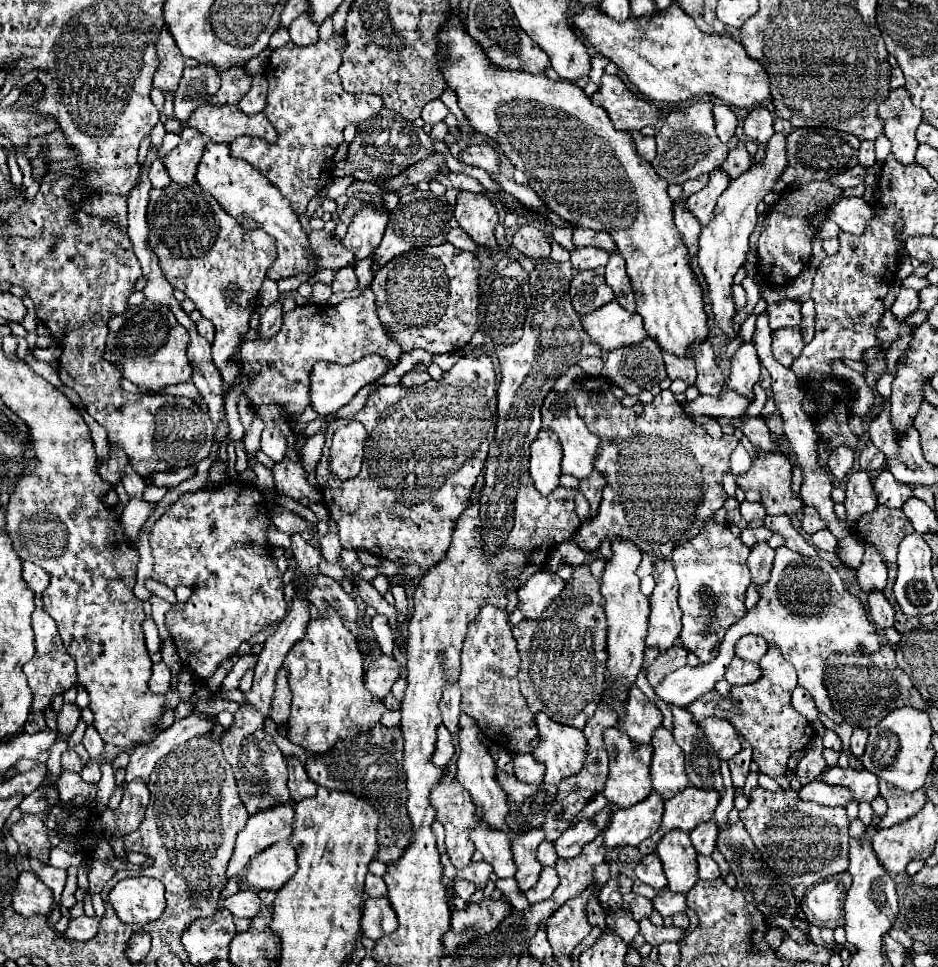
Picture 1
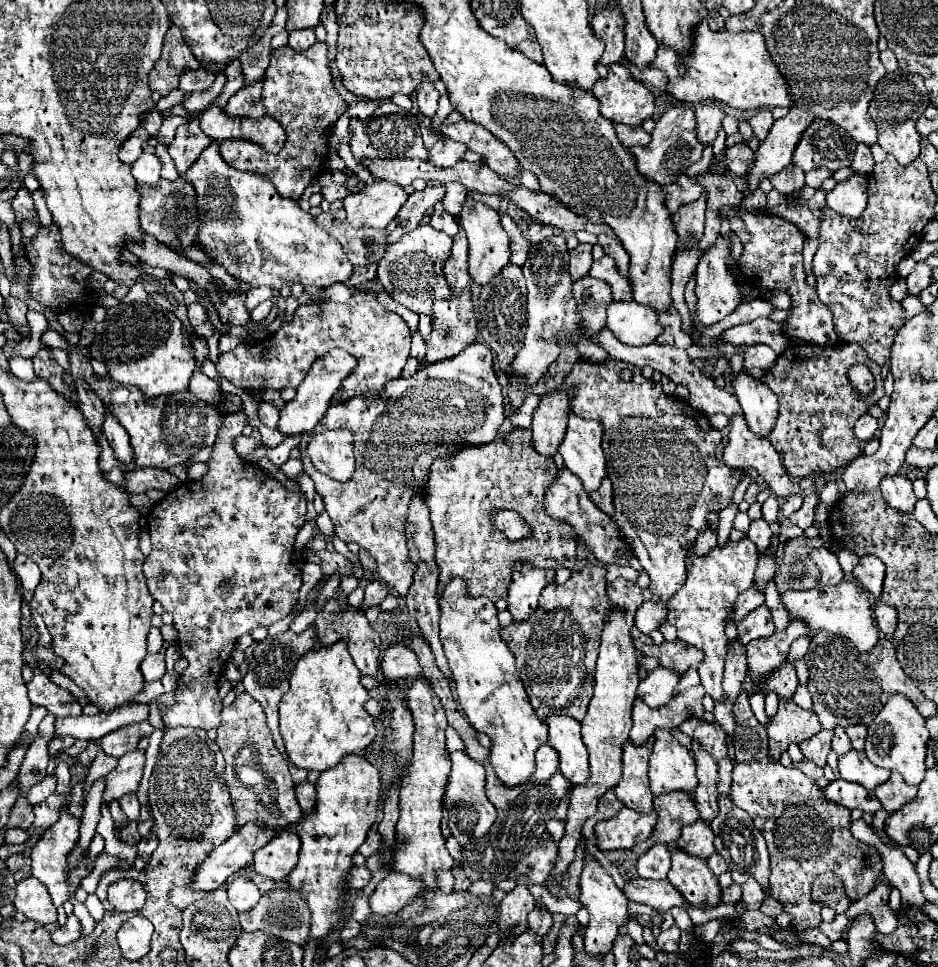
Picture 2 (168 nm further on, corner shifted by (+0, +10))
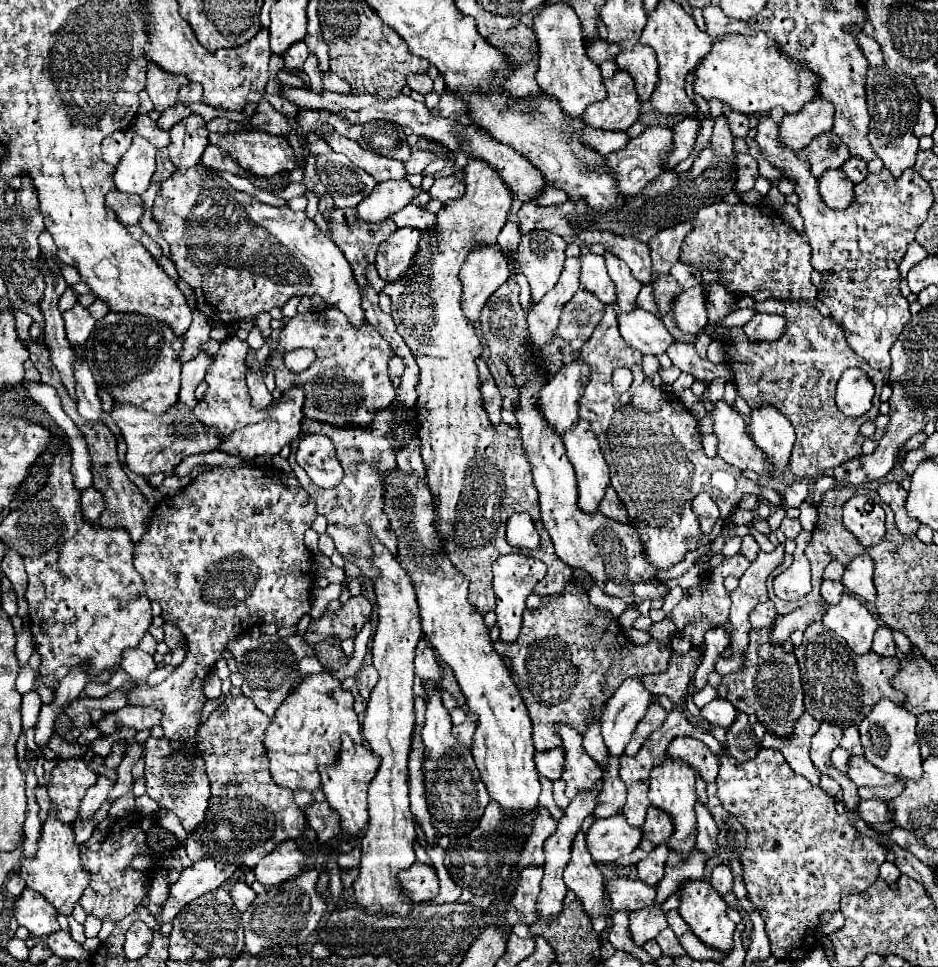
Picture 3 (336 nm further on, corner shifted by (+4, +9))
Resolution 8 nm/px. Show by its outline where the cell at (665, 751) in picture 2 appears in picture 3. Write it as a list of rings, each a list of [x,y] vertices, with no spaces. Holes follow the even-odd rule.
[[[666,758],[662,766],[656,766],[650,772],[648,798],[654,808],[668,812],[668,816],[672,818],[672,824],[674,824],[674,832],[668,838],[666,846],[682,856],[688,856],[688,852],[692,852],[696,846],[696,812],[694,812],[696,788],[694,788],[694,782],[696,782],[696,774],[686,764],[680,764],[680,760]]]

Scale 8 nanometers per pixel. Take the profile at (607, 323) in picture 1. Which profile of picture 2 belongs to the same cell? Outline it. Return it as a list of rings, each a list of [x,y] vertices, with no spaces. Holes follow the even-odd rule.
[[[612,301],[608,305],[606,327],[626,345],[648,345],[654,343],[656,335],[660,335],[656,311],[636,301]]]

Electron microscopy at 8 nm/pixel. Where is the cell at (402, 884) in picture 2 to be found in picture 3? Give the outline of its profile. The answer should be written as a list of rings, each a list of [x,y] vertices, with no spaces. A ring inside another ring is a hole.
[[[414,862],[408,870],[400,872],[400,886],[416,904],[432,902],[440,888],[434,866],[422,862]]]

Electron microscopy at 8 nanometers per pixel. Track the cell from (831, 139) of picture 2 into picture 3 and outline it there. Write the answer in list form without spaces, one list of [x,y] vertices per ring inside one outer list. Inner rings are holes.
[[[828,132],[812,140],[812,144],[808,144],[808,148],[802,148],[798,156],[800,160],[808,160],[812,166],[812,174],[820,178],[824,170],[840,168],[850,158],[850,152],[834,132]]]

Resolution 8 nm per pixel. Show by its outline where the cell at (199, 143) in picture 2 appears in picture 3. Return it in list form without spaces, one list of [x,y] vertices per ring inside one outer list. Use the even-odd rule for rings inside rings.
[[[190,114],[170,130],[170,160],[178,168],[192,168],[200,164],[200,156],[208,146],[208,130],[202,116]]]

